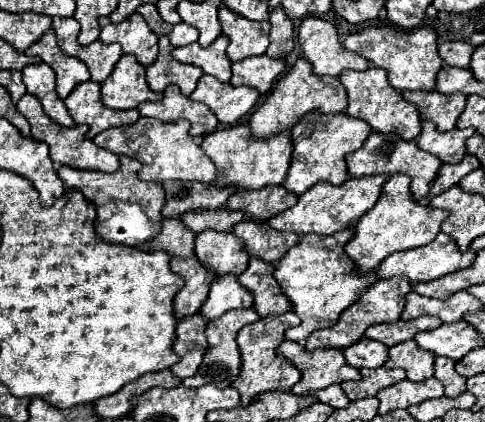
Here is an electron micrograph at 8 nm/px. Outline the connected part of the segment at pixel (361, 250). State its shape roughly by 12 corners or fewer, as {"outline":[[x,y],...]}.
{"outline":[[392,175],[346,245],[358,271],[436,239],[450,213]]}

